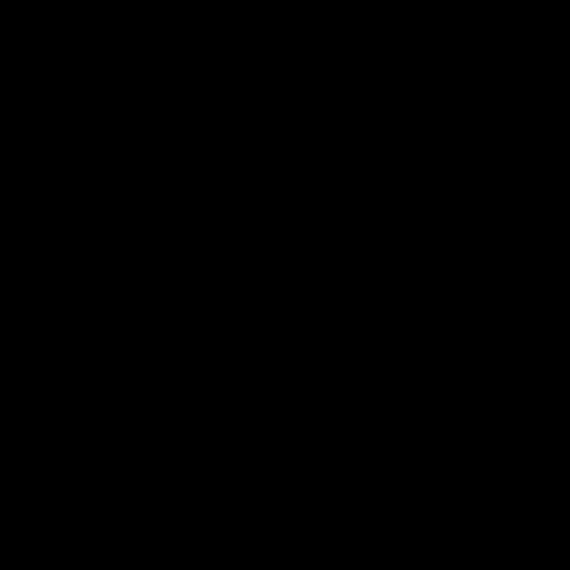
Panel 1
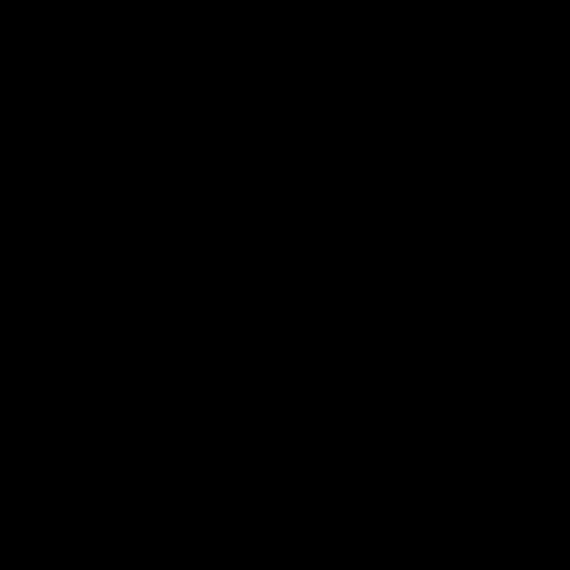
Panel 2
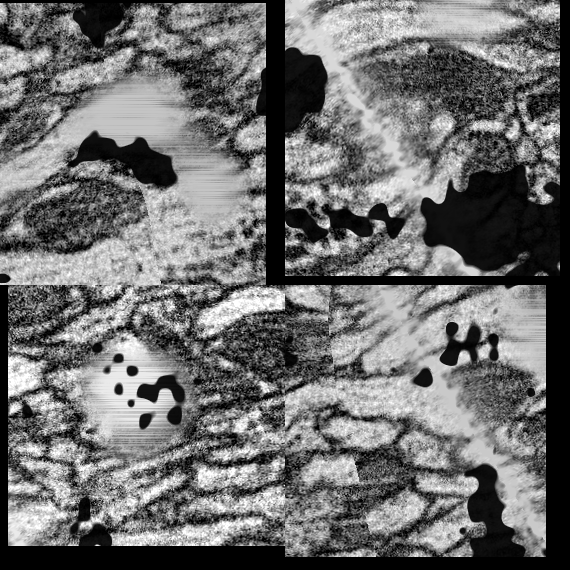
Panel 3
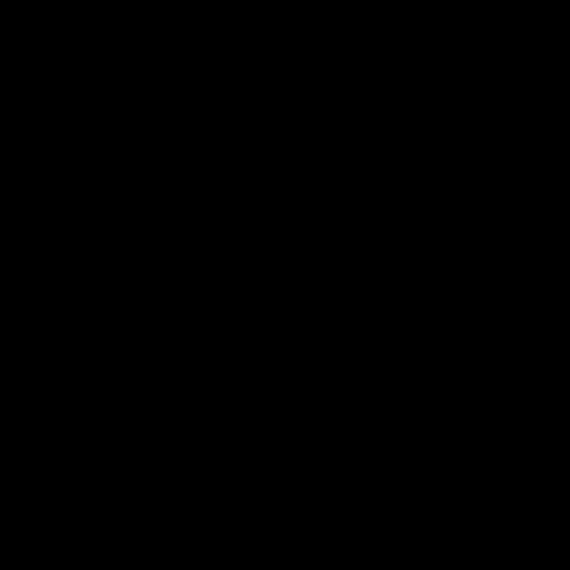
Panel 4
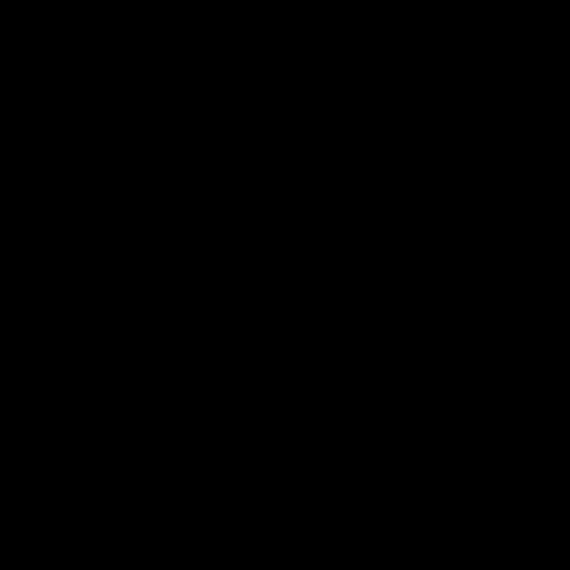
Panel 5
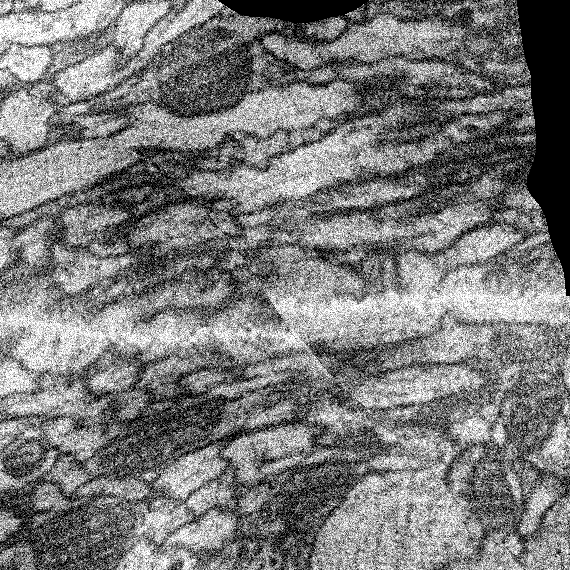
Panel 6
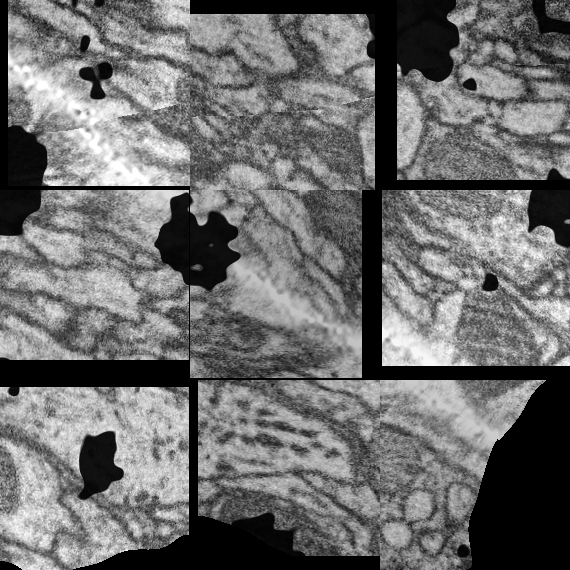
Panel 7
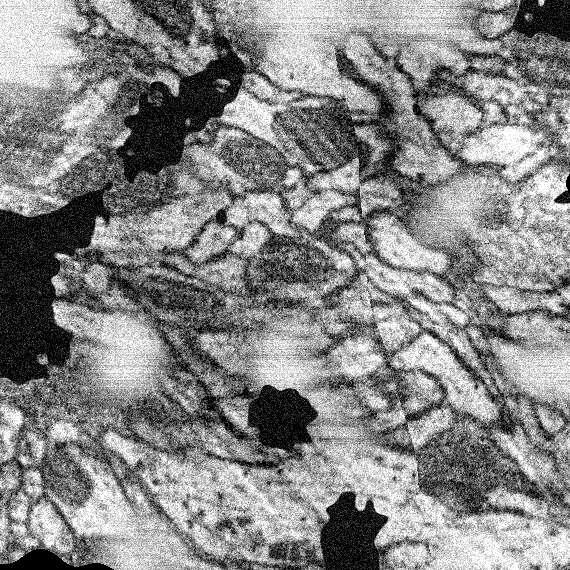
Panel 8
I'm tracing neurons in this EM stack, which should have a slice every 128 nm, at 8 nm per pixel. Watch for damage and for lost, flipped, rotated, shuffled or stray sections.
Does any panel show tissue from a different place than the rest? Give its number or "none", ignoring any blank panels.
none

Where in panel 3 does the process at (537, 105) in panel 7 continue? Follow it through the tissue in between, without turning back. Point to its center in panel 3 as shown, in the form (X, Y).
(481, 388)

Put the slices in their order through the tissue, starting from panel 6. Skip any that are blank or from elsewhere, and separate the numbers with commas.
6, 3, 8, 7

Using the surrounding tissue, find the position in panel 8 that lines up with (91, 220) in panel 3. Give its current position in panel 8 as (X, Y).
(449, 481)

